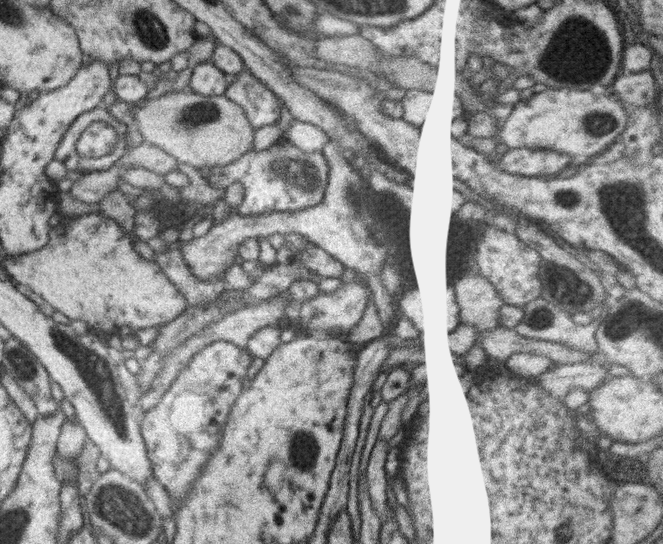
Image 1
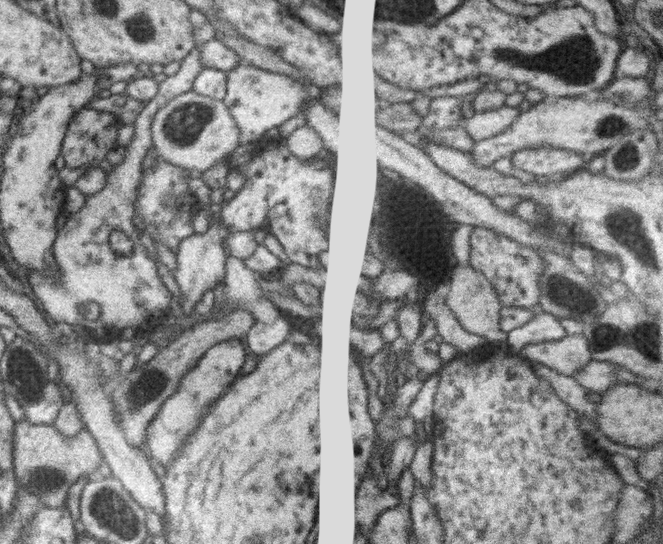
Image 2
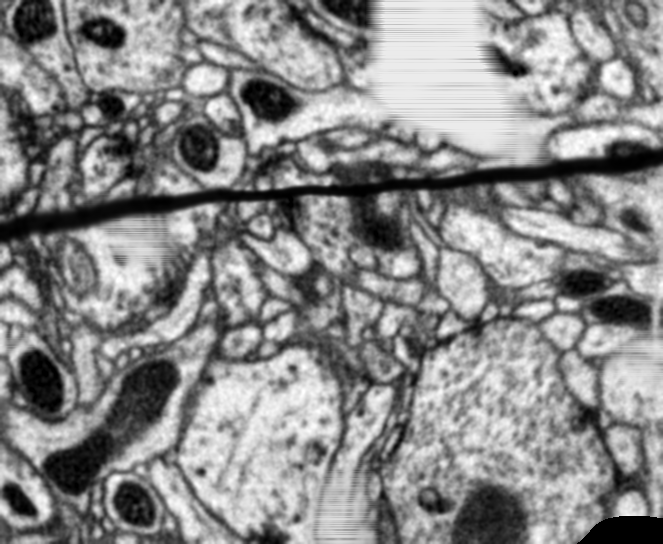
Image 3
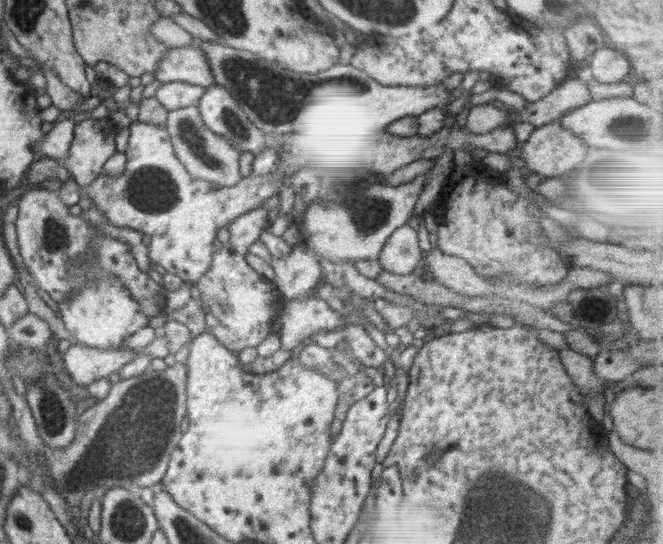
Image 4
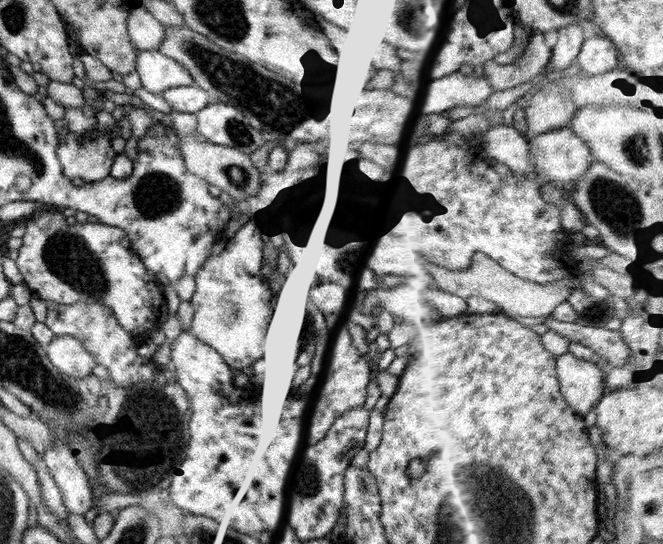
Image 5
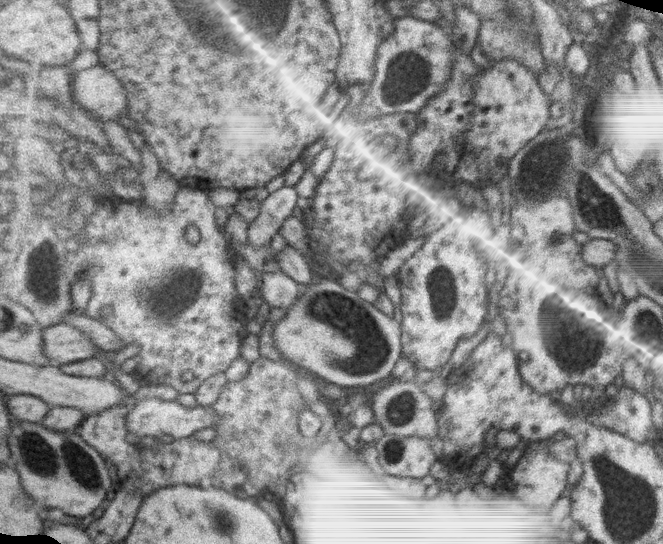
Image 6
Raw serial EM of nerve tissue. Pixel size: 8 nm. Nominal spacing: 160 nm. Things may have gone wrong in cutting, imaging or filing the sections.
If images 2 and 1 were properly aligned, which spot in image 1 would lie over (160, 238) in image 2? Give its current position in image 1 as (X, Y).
(160, 240)

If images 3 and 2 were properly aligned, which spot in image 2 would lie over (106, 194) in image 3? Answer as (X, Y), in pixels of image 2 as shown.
(80, 168)

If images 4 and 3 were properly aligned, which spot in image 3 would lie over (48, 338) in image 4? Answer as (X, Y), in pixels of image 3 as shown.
(41, 321)

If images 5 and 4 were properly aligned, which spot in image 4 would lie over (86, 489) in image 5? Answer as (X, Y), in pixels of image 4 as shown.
(79, 474)

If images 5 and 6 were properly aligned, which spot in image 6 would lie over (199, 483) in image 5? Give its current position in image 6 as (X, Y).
(524, 112)

